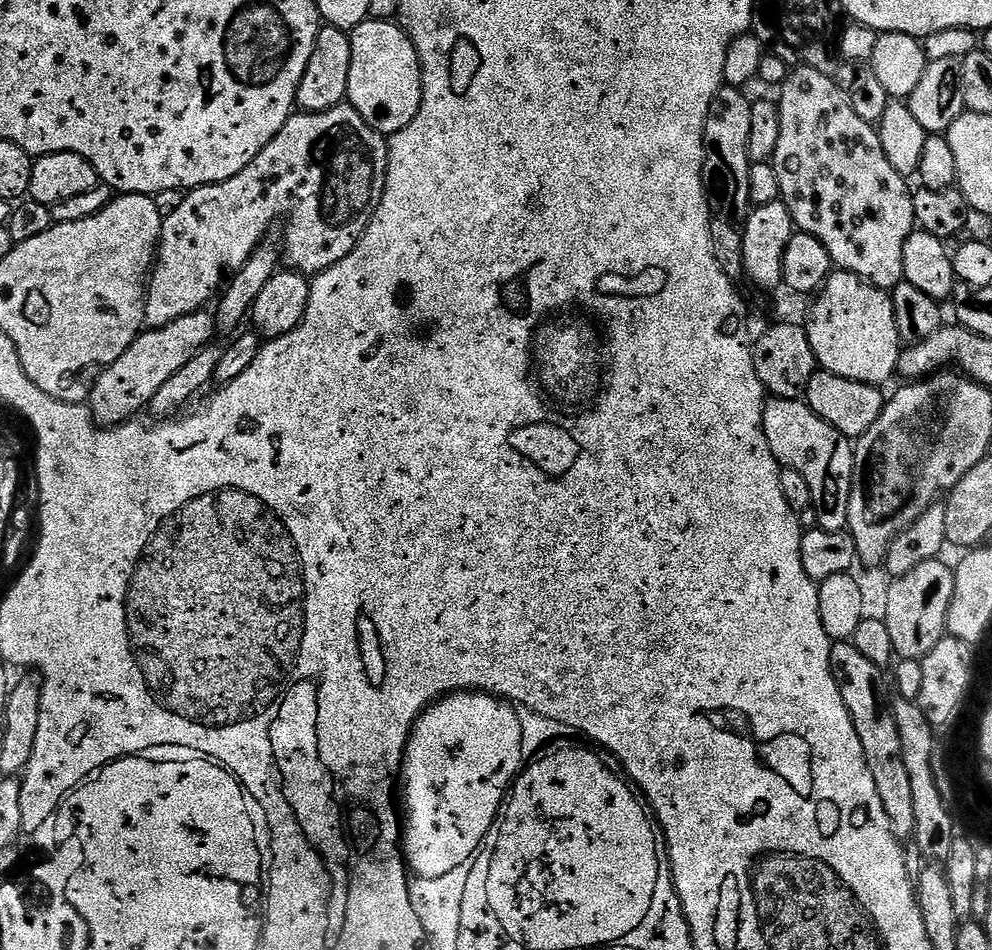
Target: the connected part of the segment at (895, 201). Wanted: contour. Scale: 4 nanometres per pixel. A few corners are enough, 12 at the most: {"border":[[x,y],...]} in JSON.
{"border":[[789,71],[770,163],[839,271],[904,280],[909,181],[829,73]]}

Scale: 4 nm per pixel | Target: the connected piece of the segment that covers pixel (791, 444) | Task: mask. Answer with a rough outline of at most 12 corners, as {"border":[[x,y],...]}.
{"border":[[772,398],[774,458],[810,486],[816,527],[848,527],[854,444],[803,399]]}

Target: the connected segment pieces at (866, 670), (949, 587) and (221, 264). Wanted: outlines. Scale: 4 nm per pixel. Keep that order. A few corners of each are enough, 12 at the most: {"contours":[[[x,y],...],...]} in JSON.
{"contours":[[[833,643],[838,694],[901,842],[915,833],[910,774],[882,670]],[[937,558],[891,581],[882,618],[896,656],[946,634],[954,568]],[[345,102],[297,111],[163,217],[145,325],[201,311],[291,212],[325,272],[384,193],[387,139]]]}

